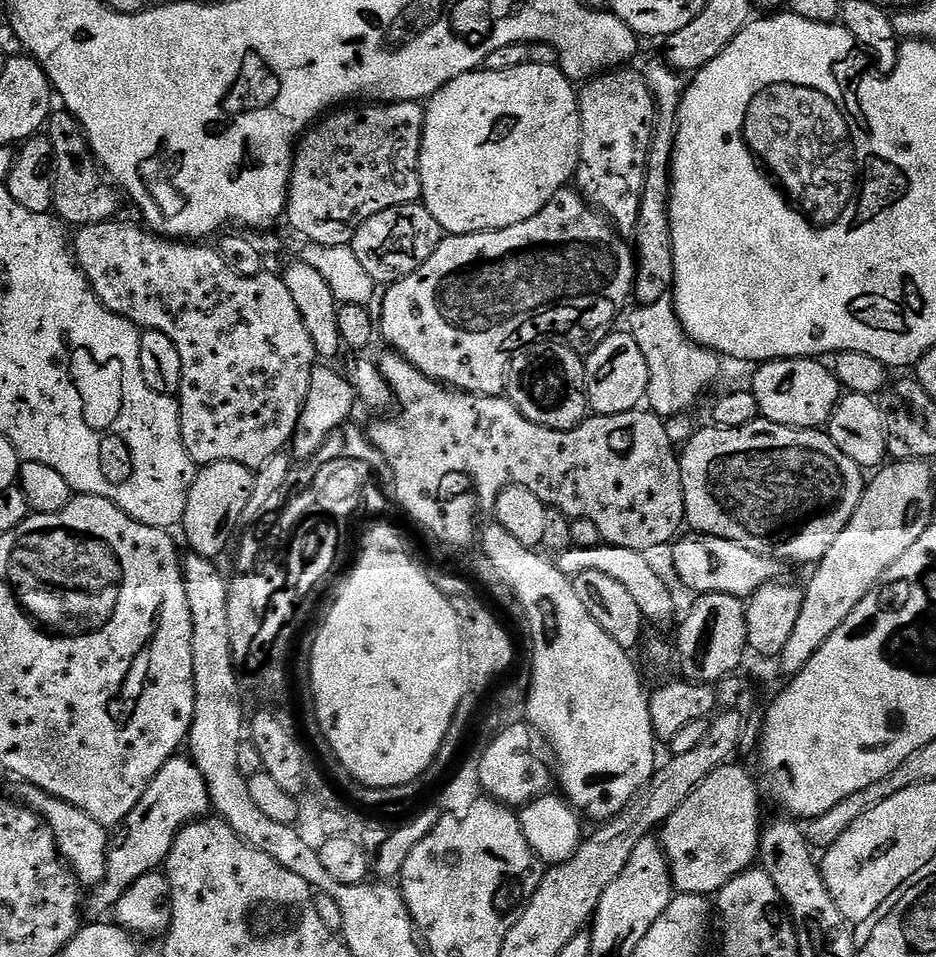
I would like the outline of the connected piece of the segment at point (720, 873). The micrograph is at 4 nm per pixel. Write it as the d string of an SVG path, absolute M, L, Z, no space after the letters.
M729 762L723 768L714 770L700 783L674 810L674 814L662 825L662 847L664 855L668 857L668 868L672 871L672 883L677 893L689 892L695 896L705 898L719 893L735 876L741 876L757 863L760 851L760 834L762 819L760 820L760 792L756 789L756 780L737 762Z

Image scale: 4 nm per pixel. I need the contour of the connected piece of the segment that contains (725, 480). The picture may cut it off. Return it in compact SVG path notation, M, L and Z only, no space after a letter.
M757 418L746 426L737 428L718 428L707 426L701 432L696 432L688 440L684 452L679 453L680 473L682 474L682 486L684 487L684 515L692 532L705 532L707 536L726 538L730 542L738 542L738 546L746 546L746 550L754 550L763 556L772 556L775 560L787 562L793 560L796 564L815 565L834 546L834 538L846 530L854 510L858 510L858 502L864 496L866 487L865 473L834 442L829 438L827 431L814 428L791 428L775 424L763 418Z

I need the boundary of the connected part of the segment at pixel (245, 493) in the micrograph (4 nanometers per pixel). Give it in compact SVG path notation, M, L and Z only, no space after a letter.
M214 462L197 471L194 486L190 486L190 498L186 498L186 514L182 521L184 536L195 555L215 561L216 556L227 550L228 543L230 548L237 535L236 527L242 524L242 510L246 510L253 490L253 469L238 466L238 462Z

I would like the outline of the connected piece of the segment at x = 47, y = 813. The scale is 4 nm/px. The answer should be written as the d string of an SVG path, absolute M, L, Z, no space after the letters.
M29 787L28 793L22 797L23 803L33 812L43 816L45 824L56 839L56 851L66 861L69 868L76 873L77 881L84 886L95 886L103 882L108 874L109 833L90 814L78 810L73 804L50 796L40 788Z

